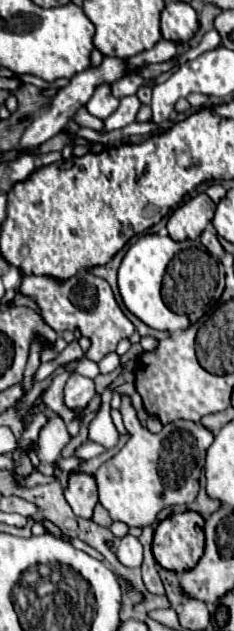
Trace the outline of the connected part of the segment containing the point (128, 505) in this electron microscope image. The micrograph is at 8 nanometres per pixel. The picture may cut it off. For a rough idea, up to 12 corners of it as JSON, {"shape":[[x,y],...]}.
{"shape":[[130,396],[130,440],[96,472],[112,520],[144,528],[188,504],[214,434],[188,420],[152,434]]}

